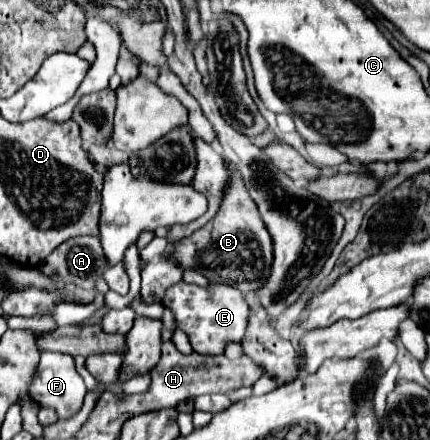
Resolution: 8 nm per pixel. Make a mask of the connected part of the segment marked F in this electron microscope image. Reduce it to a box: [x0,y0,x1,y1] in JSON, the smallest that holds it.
[29,350,87,420]

